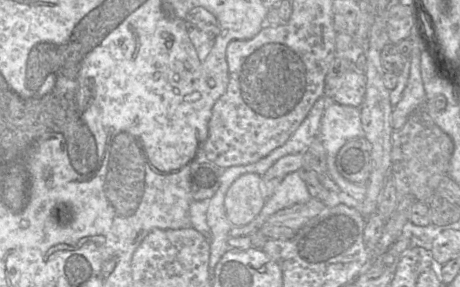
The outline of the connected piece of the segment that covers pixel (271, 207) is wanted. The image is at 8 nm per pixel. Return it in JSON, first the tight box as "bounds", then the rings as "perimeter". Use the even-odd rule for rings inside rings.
{"bounds":[229,170,311,237],"perimeter":[[[300,170],[289,173],[276,188],[263,206],[260,214],[249,224],[233,227],[229,237],[248,236],[261,229],[265,221],[277,211],[290,207],[297,203],[307,202],[311,195]]]}

